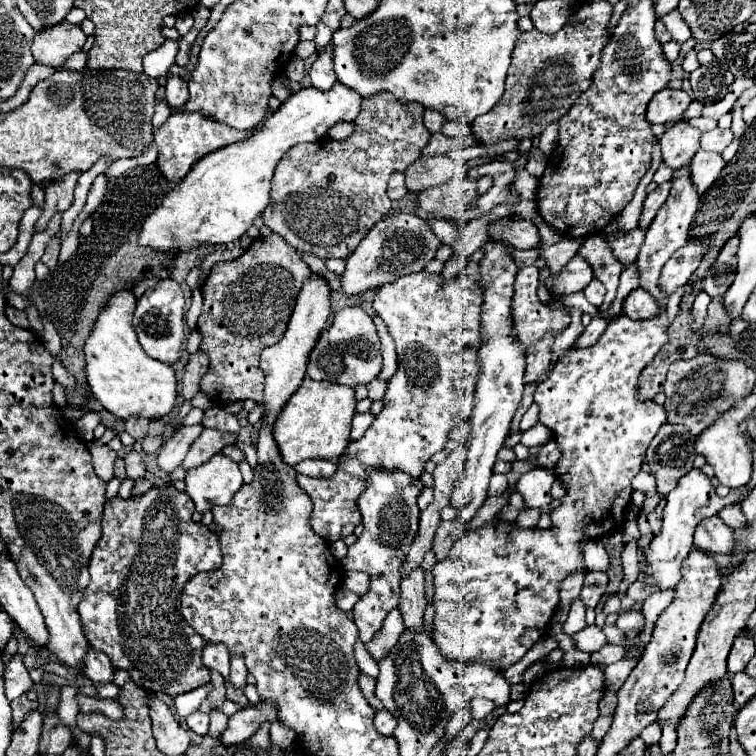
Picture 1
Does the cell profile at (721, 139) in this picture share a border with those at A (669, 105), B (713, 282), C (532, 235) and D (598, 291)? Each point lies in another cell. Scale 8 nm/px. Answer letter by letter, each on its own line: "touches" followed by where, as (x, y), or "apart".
A: apart
B: apart
C: apart
D: apart

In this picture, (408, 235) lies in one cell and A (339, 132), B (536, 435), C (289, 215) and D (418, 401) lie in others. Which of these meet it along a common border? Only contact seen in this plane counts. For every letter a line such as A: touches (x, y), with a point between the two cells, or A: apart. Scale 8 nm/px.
A: apart
B: apart
C: touches (368, 232)
D: touches (400, 277)

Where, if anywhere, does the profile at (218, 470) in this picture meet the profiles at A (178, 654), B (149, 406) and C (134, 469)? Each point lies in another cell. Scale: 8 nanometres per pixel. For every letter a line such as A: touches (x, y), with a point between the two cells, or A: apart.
A: touches (191, 499)
B: apart
C: apart

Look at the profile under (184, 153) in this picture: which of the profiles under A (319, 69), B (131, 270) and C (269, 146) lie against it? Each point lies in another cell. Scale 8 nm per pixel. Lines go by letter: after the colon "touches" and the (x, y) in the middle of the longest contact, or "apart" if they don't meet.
A: apart
B: touches (163, 175)
C: touches (217, 149)

